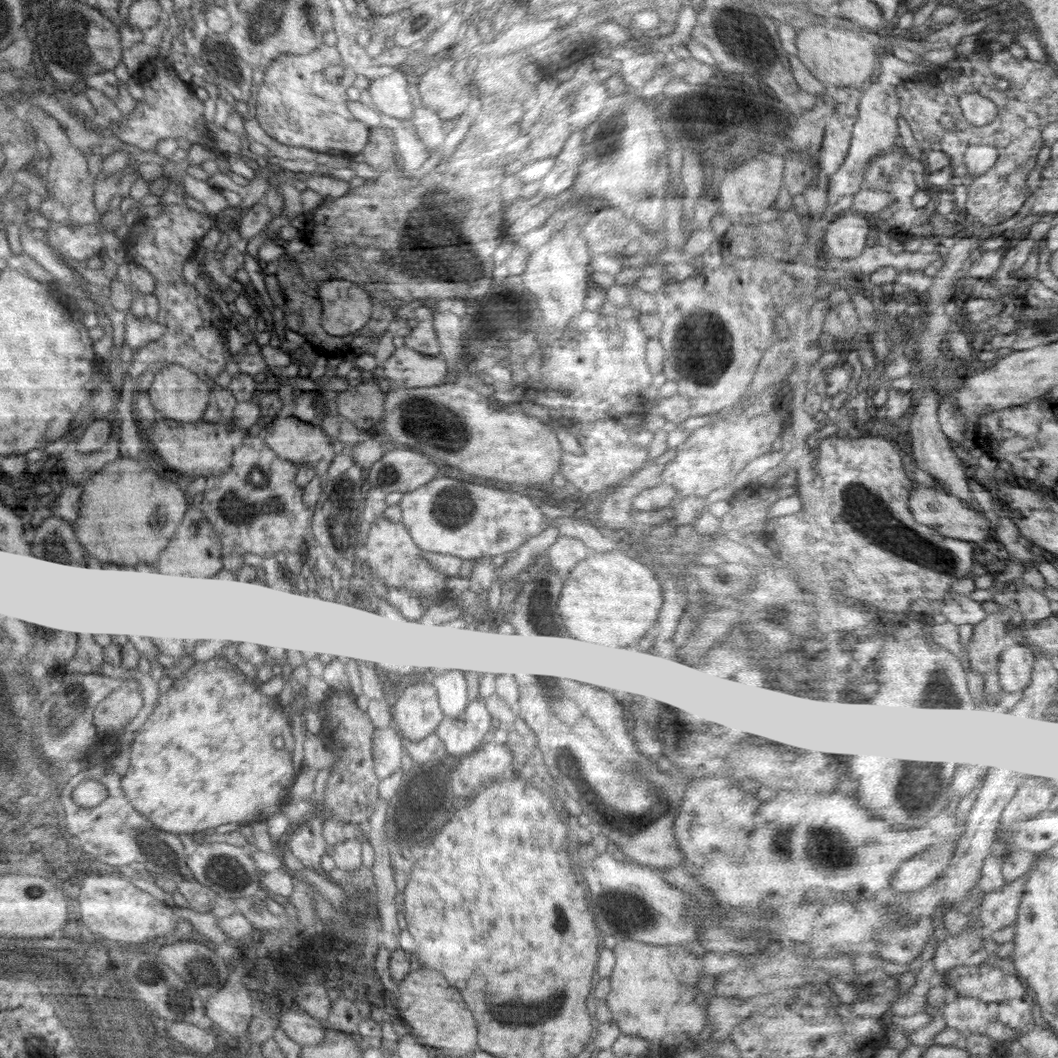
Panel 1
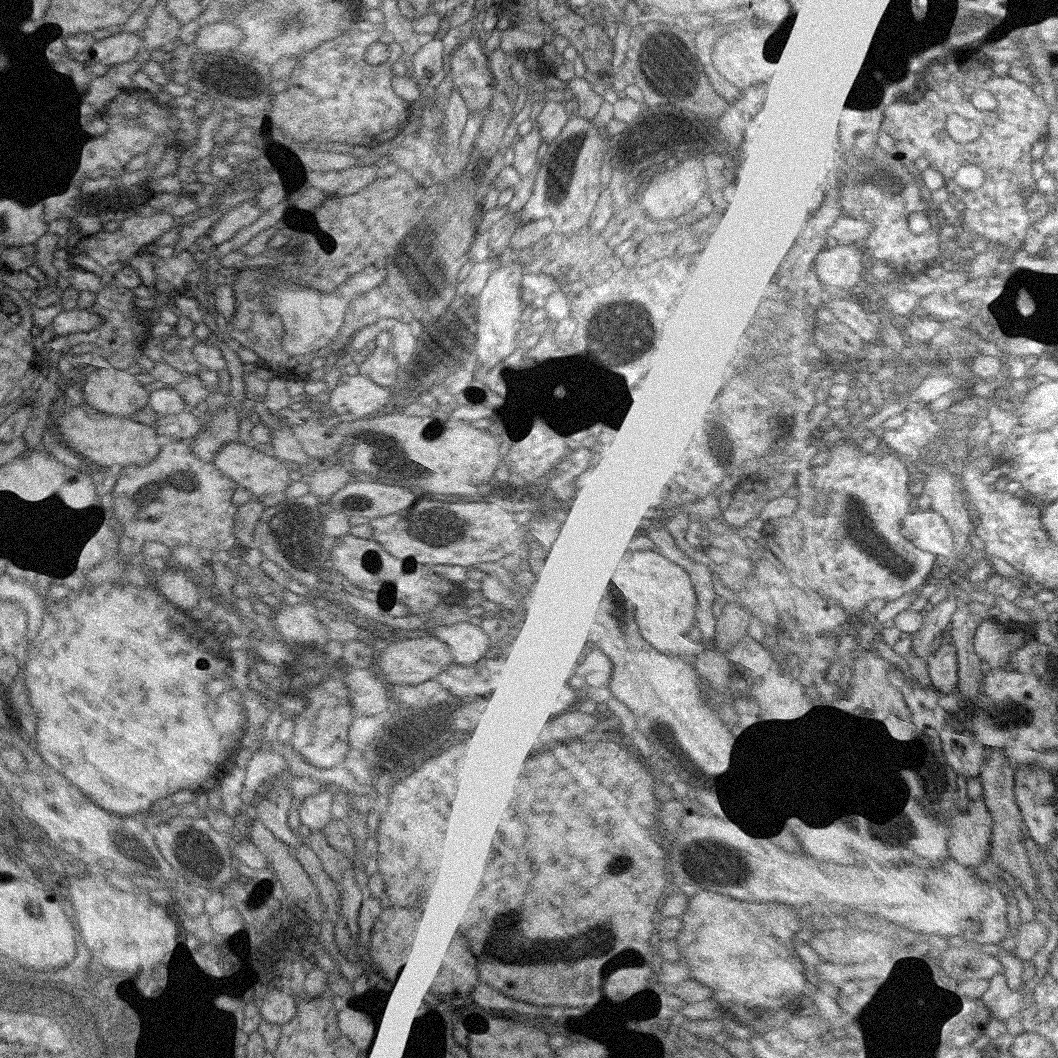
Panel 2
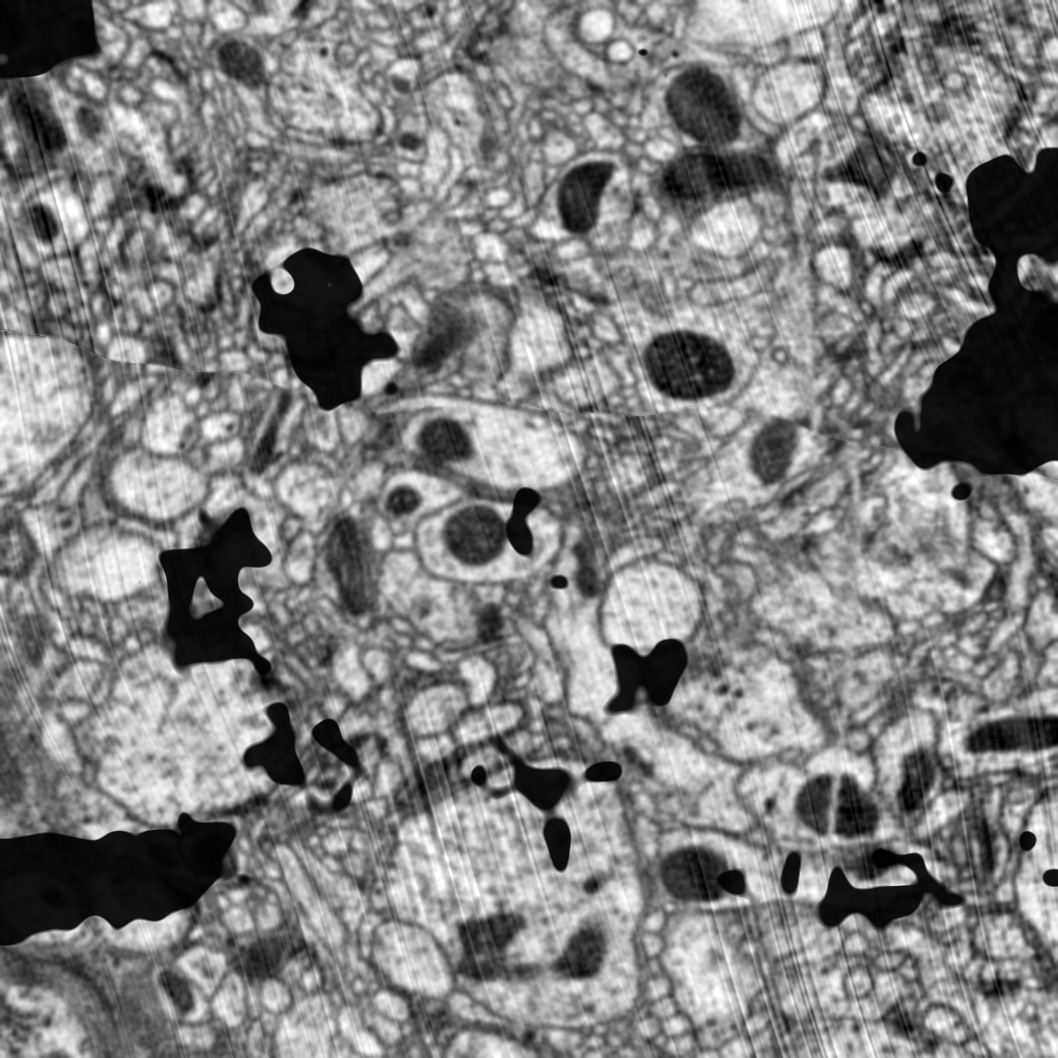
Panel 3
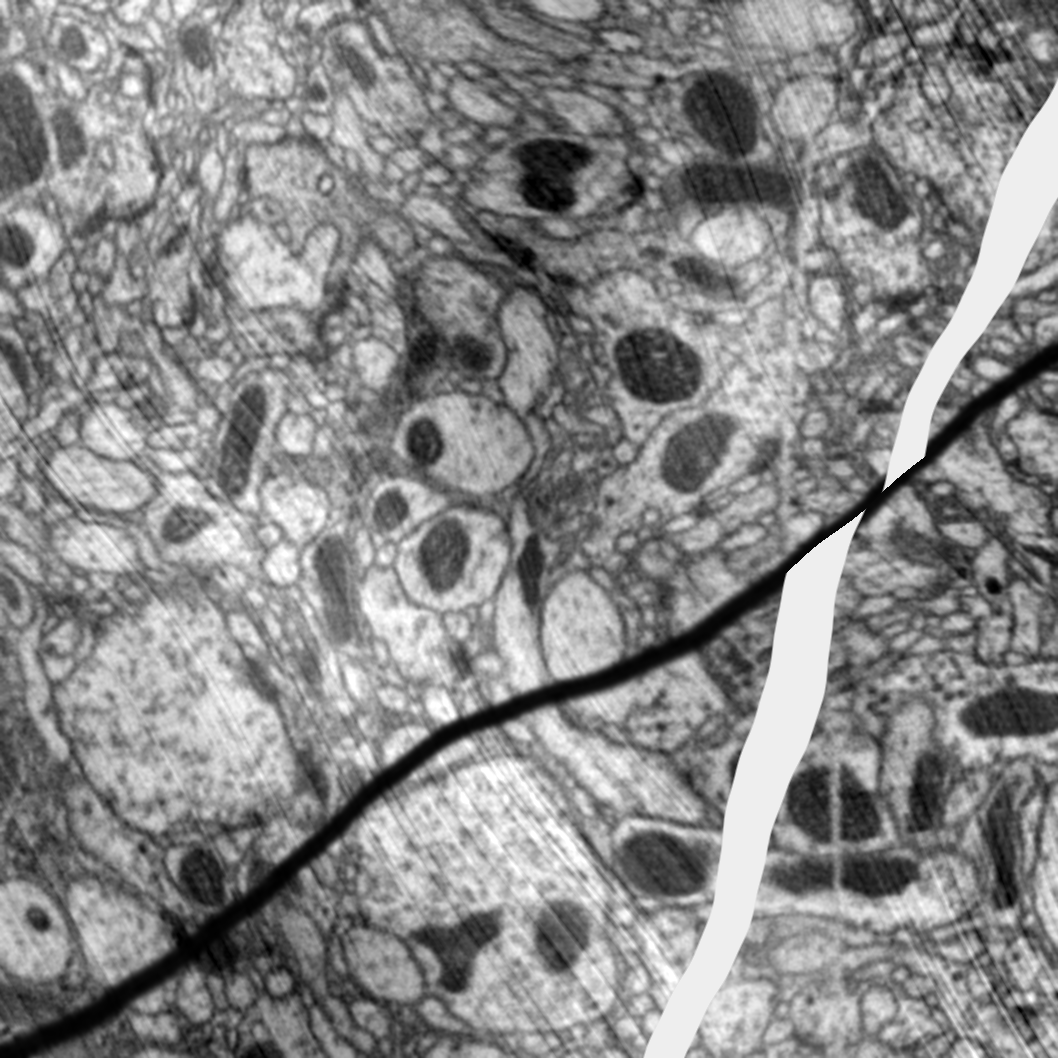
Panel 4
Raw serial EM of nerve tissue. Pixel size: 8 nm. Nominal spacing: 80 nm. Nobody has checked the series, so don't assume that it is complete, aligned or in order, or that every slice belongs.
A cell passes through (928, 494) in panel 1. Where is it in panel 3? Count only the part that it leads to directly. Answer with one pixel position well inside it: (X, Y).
(992, 538)

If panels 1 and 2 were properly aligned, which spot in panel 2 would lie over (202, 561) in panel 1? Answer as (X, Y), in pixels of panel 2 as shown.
(102, 548)

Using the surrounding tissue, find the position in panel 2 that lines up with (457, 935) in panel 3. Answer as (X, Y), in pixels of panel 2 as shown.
(476, 924)

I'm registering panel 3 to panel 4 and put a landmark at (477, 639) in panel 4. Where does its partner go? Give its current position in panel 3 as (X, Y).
(517, 604)

